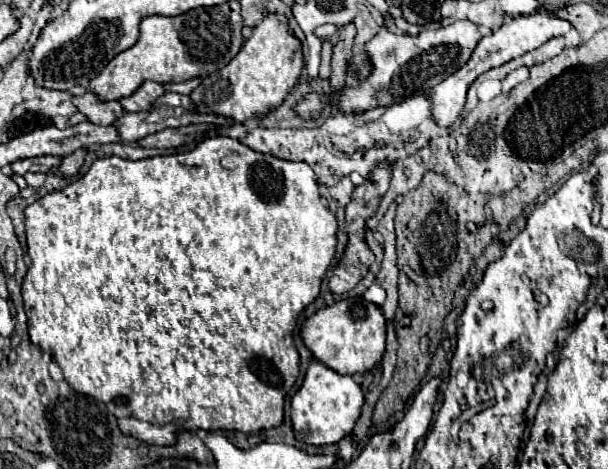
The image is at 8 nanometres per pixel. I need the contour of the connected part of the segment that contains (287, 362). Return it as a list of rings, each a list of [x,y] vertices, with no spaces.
[[[207,137],[195,149],[173,155],[147,157],[139,161],[107,157],[97,159],[89,171],[65,189],[47,193],[25,207],[27,253],[31,259],[23,279],[23,301],[29,338],[49,353],[63,369],[65,381],[79,393],[91,395],[107,405],[119,419],[119,429],[145,443],[171,445],[177,431],[235,429],[257,433],[281,425],[285,395],[299,375],[299,353],[293,345],[293,329],[299,313],[317,297],[321,279],[331,265],[337,245],[337,221],[317,189],[317,175],[307,163],[293,163],[249,149],[231,137]]]

